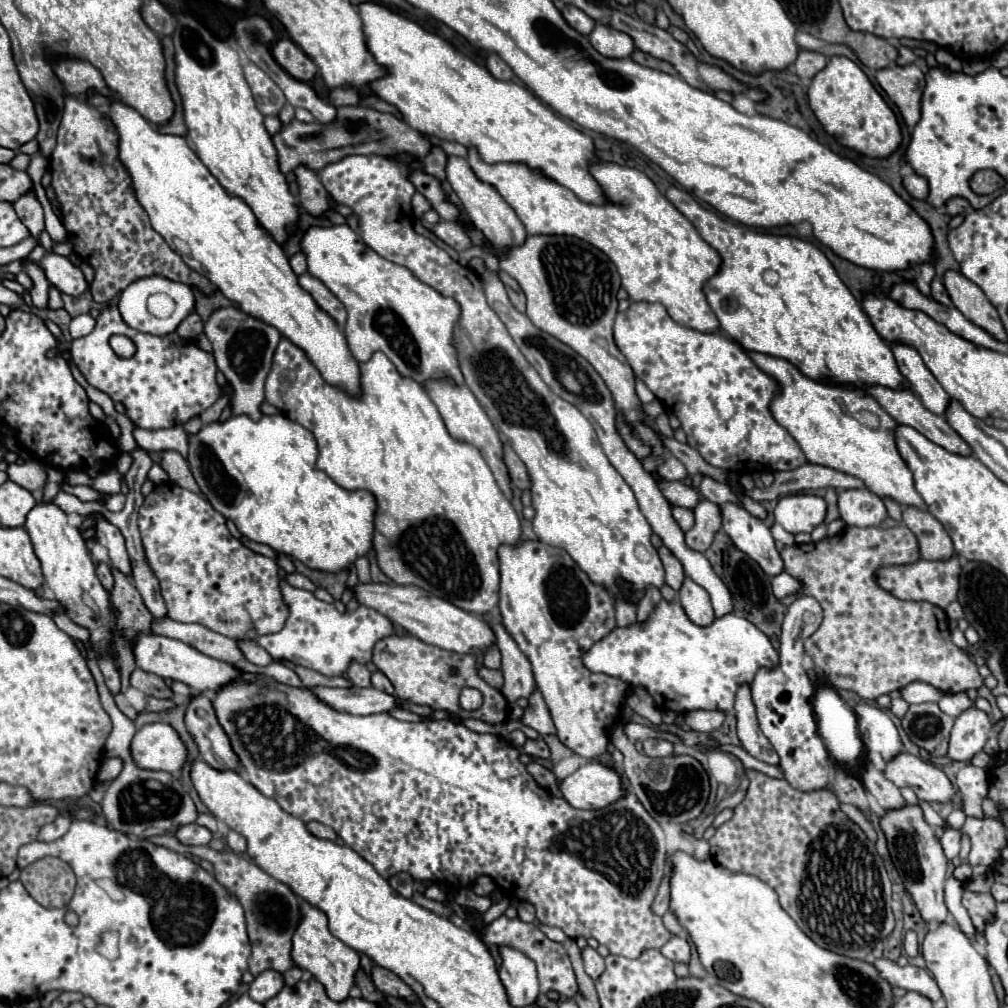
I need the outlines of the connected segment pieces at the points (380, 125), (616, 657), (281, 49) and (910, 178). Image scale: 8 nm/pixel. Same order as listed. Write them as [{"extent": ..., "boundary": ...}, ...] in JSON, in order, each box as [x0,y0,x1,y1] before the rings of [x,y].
[{"extent":[274,107,432,175],"boundary":[[[340,107],[338,115],[332,123],[302,123],[292,121],[288,127],[278,131],[274,137],[274,147],[278,151],[278,165],[280,171],[286,175],[294,171],[298,165],[306,165],[314,171],[320,171],[324,165],[340,161],[346,155],[396,155],[396,153],[414,153],[416,157],[424,159],[430,153],[432,143],[416,129],[408,127],[402,119],[392,113],[380,113],[370,107]]]},{"extent":[582,607,778,713],"boundary":[[[666,607],[666,611],[652,611],[642,625],[634,623],[630,627],[614,627],[582,655],[582,663],[592,673],[604,673],[622,679],[630,687],[646,689],[660,711],[686,713],[694,709],[718,709],[728,713],[734,707],[736,691],[742,685],[750,685],[760,667],[778,665],[778,653],[758,627],[752,627],[748,619],[740,619],[734,613],[716,617],[712,625],[700,627],[694,625],[680,607]]]},{"extent":[272,39,316,81],"boundary":[[[280,39],[272,47],[272,55],[278,65],[300,81],[310,81],[316,75],[316,63],[310,55],[306,55],[292,39]]]},{"extent":[902,173,928,199],"boundary":[[[912,173],[912,175],[906,175],[902,183],[904,183],[910,197],[914,197],[914,199],[926,199],[928,197],[928,181],[924,177]]]}]

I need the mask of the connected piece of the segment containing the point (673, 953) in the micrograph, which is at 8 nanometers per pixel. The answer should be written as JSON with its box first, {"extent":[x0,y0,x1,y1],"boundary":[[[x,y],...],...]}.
{"extent":[660,937,690,963],"boundary":[[[670,937],[670,941],[660,949],[660,953],[674,963],[688,963],[690,961],[690,945],[682,937]]]}

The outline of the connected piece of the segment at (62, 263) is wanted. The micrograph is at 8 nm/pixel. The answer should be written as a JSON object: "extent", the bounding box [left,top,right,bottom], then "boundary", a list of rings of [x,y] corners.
{"extent":[38,253,88,295],"boundary":[[[48,253],[38,261],[38,267],[44,271],[50,285],[66,295],[82,295],[88,289],[88,283],[82,271],[64,255]]]}

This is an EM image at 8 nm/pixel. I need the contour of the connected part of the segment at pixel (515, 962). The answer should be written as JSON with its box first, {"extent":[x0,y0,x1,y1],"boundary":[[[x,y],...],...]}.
{"extent":[500,947,538,1007],"boundary":[[[500,947],[502,967],[500,981],[506,989],[508,1001],[512,1007],[530,1007],[538,999],[538,977],[536,963],[528,959],[524,953],[512,947]]]}

